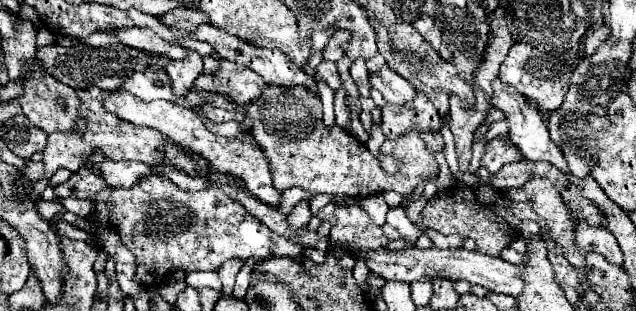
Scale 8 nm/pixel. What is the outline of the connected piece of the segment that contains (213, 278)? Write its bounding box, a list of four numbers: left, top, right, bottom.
[186,272,222,290]

